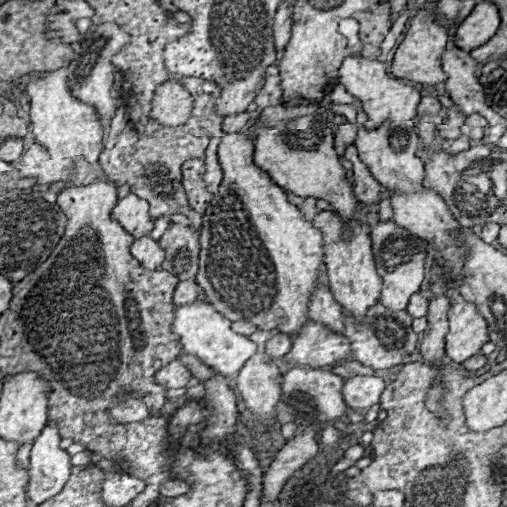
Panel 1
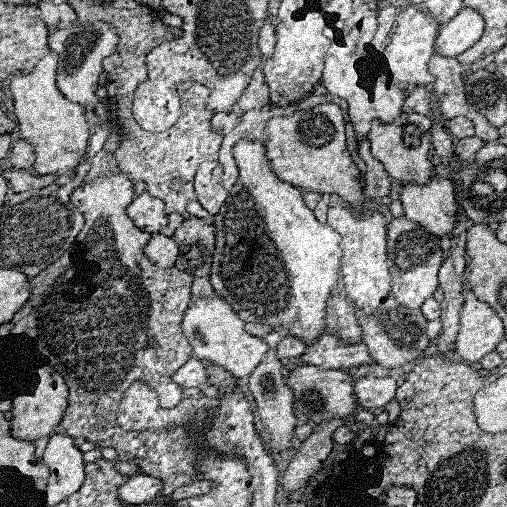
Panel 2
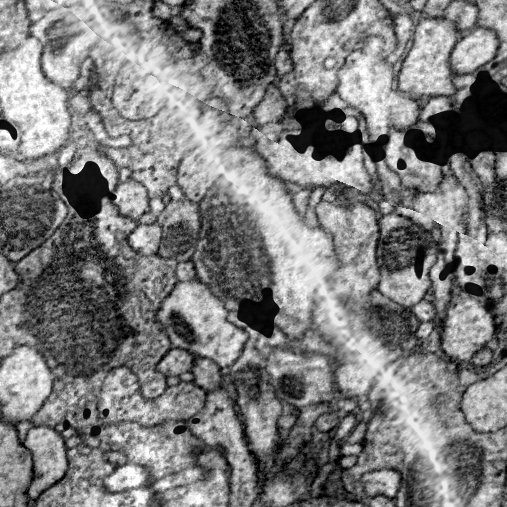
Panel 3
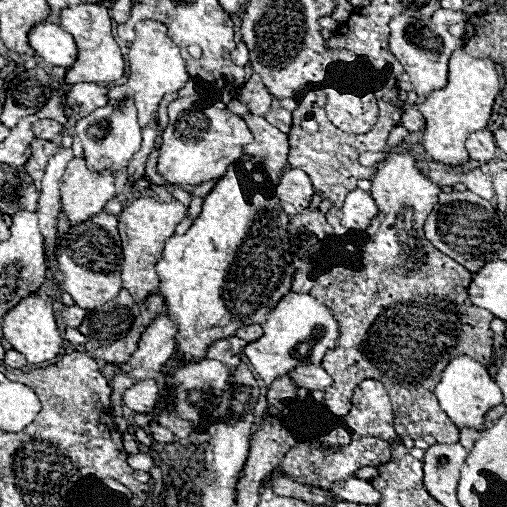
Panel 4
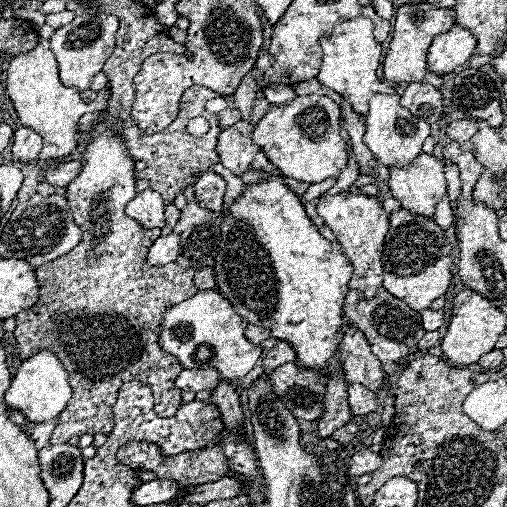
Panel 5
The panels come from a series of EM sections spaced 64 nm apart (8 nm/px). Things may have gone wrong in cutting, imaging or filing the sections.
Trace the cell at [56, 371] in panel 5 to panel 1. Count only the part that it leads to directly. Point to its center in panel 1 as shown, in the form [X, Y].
[21, 414]

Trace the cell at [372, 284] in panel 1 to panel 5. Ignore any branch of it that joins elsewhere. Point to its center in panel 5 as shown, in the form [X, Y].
[359, 225]

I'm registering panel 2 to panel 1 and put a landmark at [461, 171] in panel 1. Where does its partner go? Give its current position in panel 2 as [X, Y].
[475, 170]

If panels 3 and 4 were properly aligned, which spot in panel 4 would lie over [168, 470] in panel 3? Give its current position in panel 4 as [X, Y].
[321, 483]

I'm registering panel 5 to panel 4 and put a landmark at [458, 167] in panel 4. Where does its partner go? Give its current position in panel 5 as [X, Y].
[48, 167]

